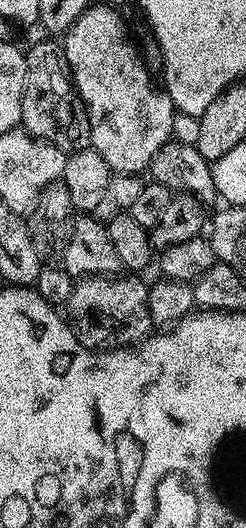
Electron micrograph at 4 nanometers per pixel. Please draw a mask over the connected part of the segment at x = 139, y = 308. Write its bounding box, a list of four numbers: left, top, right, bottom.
[65,274,153,350]

